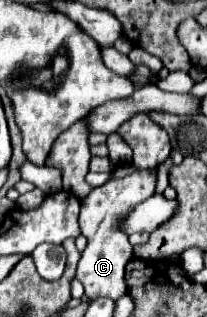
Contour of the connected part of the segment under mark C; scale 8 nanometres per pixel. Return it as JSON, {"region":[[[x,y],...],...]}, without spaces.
{"region":[[[138,170],[126,178],[110,180],[90,192],[86,200],[82,200],[80,210],[80,232],[88,238],[88,244],[82,252],[82,258],[78,262],[76,278],[82,282],[84,292],[88,298],[112,298],[118,300],[126,294],[124,284],[124,266],[134,256],[132,244],[128,242],[128,236],[118,228],[122,222],[122,214],[134,210],[140,200],[146,200],[154,194],[156,188],[156,172],[154,170]]]}

